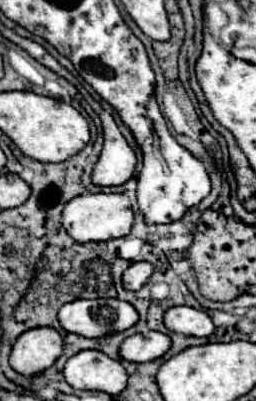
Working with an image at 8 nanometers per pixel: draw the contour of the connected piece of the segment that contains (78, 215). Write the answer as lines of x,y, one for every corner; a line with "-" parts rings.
84,192
72,198
62,212
62,226
76,242
100,242
100,240
114,240
130,234
134,224
134,214
130,208
130,200
124,194
92,194

